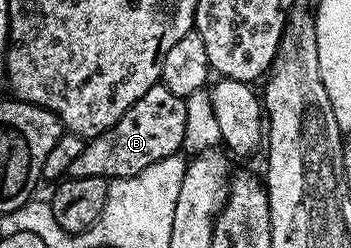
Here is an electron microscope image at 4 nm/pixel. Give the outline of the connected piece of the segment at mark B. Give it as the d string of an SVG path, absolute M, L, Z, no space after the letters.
M161 83L153 85L108 131L89 138L84 151L80 151L77 159L72 159L69 176L76 177L131 177L144 167L152 167L160 159L179 152L184 139L184 115L186 114L186 98L172 95L168 87Z

